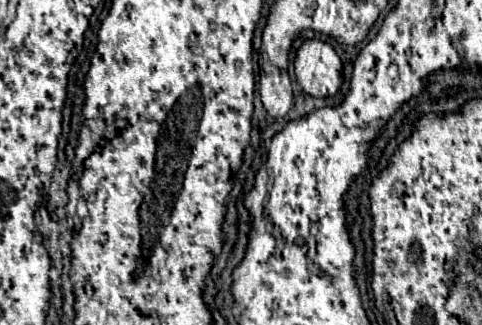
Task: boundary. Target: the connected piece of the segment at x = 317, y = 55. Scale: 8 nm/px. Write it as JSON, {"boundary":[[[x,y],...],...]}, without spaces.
{"boundary":[[[304,41],[296,51],[294,69],[296,81],[312,97],[334,95],[342,85],[342,61],[326,41]]]}

